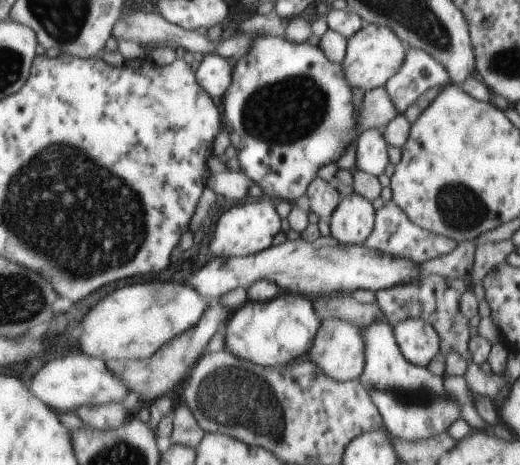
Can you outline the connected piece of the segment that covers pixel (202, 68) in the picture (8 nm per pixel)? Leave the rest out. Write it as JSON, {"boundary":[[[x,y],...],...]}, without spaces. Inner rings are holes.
{"boundary":[[[216,53],[204,55],[195,71],[199,85],[212,97],[222,97],[231,85],[231,65],[231,61]]]}

